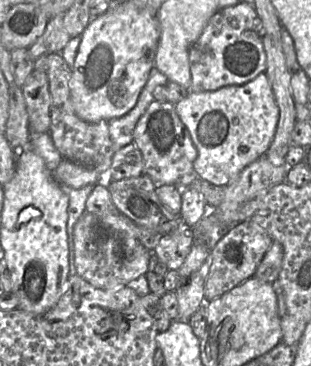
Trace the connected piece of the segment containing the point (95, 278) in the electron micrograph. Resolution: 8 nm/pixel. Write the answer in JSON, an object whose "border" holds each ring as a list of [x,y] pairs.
{"border":[[[84,211],[73,230],[74,261],[76,272],[85,281],[99,289],[125,287],[131,280],[145,275],[152,251],[138,244],[131,255],[124,255],[117,233],[106,228],[93,213]]]}

